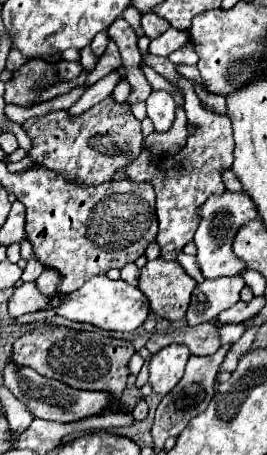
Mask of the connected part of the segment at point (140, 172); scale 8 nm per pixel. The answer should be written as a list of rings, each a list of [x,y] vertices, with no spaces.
[[[182,78],[180,88],[182,88],[184,100],[186,100],[184,110],[194,128],[184,150],[180,154],[168,156],[168,158],[158,158],[144,150],[128,168],[124,168],[124,174],[130,180],[136,180],[136,182],[148,180],[148,182],[152,182],[152,186],[156,190],[156,216],[160,222],[156,242],[160,244],[160,250],[162,250],[160,256],[164,260],[176,260],[176,256],[180,254],[184,244],[192,240],[196,226],[198,226],[198,216],[196,216],[198,206],[210,194],[224,192],[220,170],[230,168],[234,160],[234,138],[230,118],[206,110],[202,106],[202,102],[198,100],[196,92],[192,90],[192,84],[186,78]]]

